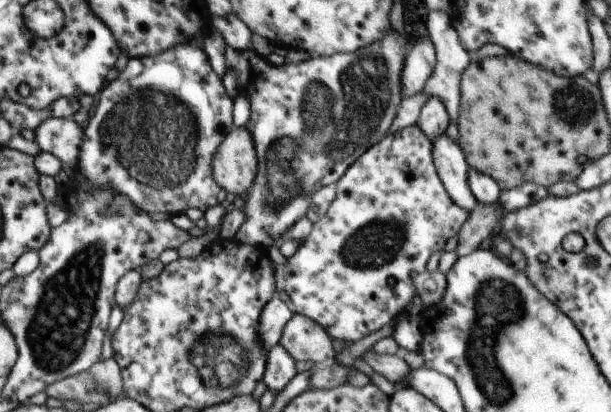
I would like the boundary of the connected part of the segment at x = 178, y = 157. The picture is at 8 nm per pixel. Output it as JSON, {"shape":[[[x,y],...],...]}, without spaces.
{"shape":[[[196,42],[183,43],[166,50],[164,53],[145,58],[129,59],[126,68],[119,73],[116,80],[108,83],[99,94],[93,107],[88,125],[84,126],[85,138],[81,146],[80,164],[78,172],[73,176],[77,188],[89,186],[87,191],[97,189],[109,189],[111,192],[123,193],[128,196],[142,211],[147,214],[155,212],[167,212],[172,216],[185,213],[188,208],[199,208],[205,212],[207,208],[220,205],[227,196],[213,178],[212,160],[217,147],[223,142],[227,134],[235,127],[233,122],[234,99],[225,93],[222,78],[219,78],[210,65],[208,56],[204,50],[197,48]]]}

